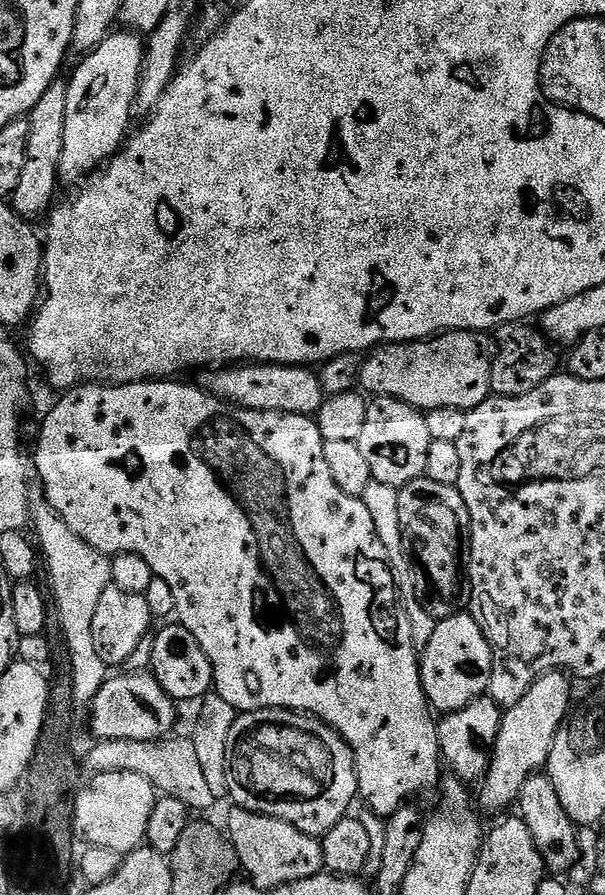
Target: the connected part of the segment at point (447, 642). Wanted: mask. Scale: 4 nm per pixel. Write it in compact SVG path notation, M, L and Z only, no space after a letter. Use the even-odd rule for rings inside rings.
M471 614L448 616L437 623L434 638L422 648L420 677L429 705L440 714L458 712L487 693L492 681L492 651Z

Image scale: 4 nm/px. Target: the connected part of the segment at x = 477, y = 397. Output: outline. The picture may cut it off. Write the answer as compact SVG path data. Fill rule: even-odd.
M446 332L427 340L417 340L411 344L384 344L369 351L360 365L359 387L373 397L389 396L418 408L425 413L439 408L477 408L483 400L493 395L492 361L480 345L481 337L475 332Z

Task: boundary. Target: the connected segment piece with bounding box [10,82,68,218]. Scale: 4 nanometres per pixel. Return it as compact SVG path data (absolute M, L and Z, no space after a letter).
M67 83L52 84L50 90L46 90L46 94L38 102L38 106L27 117L26 166L22 170L22 178L18 178L15 192L10 197L12 207L25 218L40 215L43 217L53 207L54 201L52 199L56 196L56 183L62 180L60 159L62 158L62 138L66 138L67 93Z

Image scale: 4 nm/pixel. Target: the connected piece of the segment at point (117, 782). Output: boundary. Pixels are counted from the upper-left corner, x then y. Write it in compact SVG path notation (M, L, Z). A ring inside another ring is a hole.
M128 771L97 774L89 780L90 784L76 795L73 835L77 839L84 838L89 847L103 846L122 854L141 847L158 799L155 785L143 775Z

